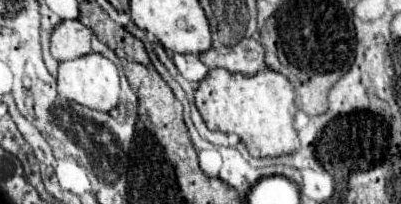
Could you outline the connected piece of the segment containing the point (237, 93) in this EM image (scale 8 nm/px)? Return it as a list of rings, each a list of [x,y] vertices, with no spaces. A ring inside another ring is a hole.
[[[210,71],[208,79],[196,89],[196,107],[210,131],[238,135],[252,157],[282,157],[300,149],[294,129],[298,111],[294,105],[294,87],[276,71],[260,71],[254,77]]]

